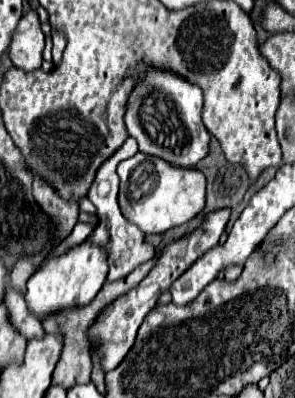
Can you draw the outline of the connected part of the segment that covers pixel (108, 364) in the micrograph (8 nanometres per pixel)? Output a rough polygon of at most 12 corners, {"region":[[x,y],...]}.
{"region":[[214,212],[168,244],[136,288],[104,308],[90,340],[114,370],[158,296],[224,234],[230,212]]}

